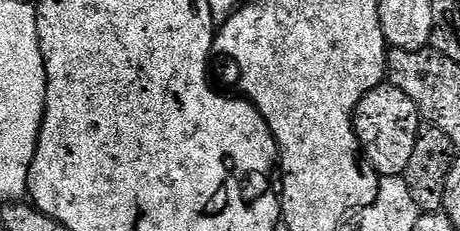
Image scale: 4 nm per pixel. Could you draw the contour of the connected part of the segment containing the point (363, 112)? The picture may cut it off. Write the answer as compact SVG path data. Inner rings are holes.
M379 85L369 91L369 95L361 99L361 103L357 103L354 123L362 160L380 178L403 177L421 128L419 108L413 103L413 99L409 99L409 95L405 95L405 91L401 91L396 85Z

